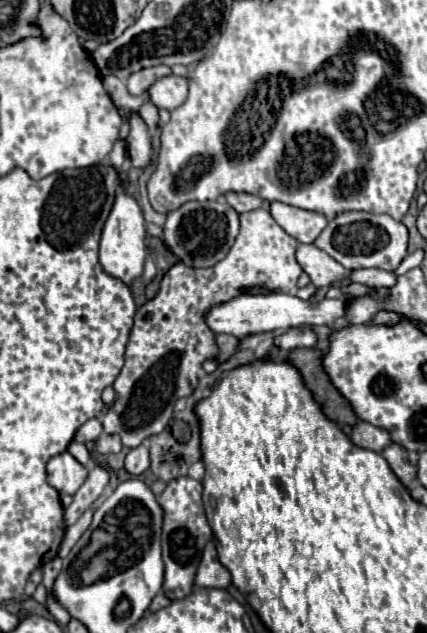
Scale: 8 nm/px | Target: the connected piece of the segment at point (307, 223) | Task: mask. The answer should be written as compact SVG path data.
M270 202L270 214L278 222L278 226L284 228L286 234L306 244L314 242L328 224L328 220L322 214L300 210L282 202Z

